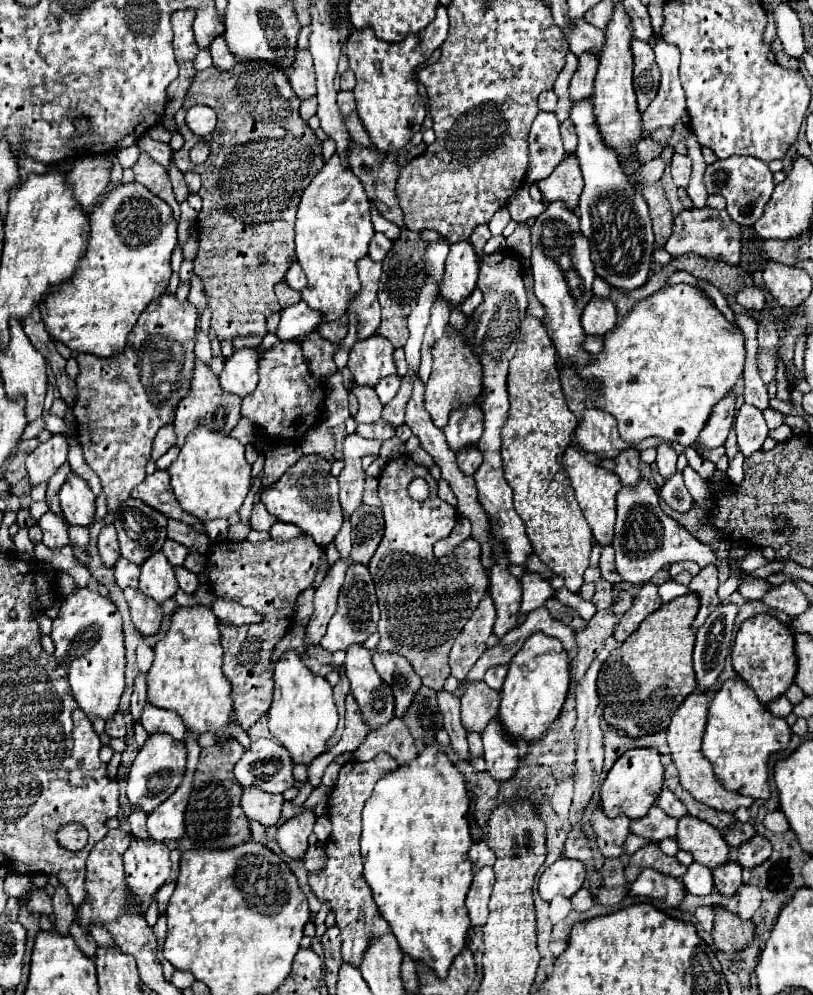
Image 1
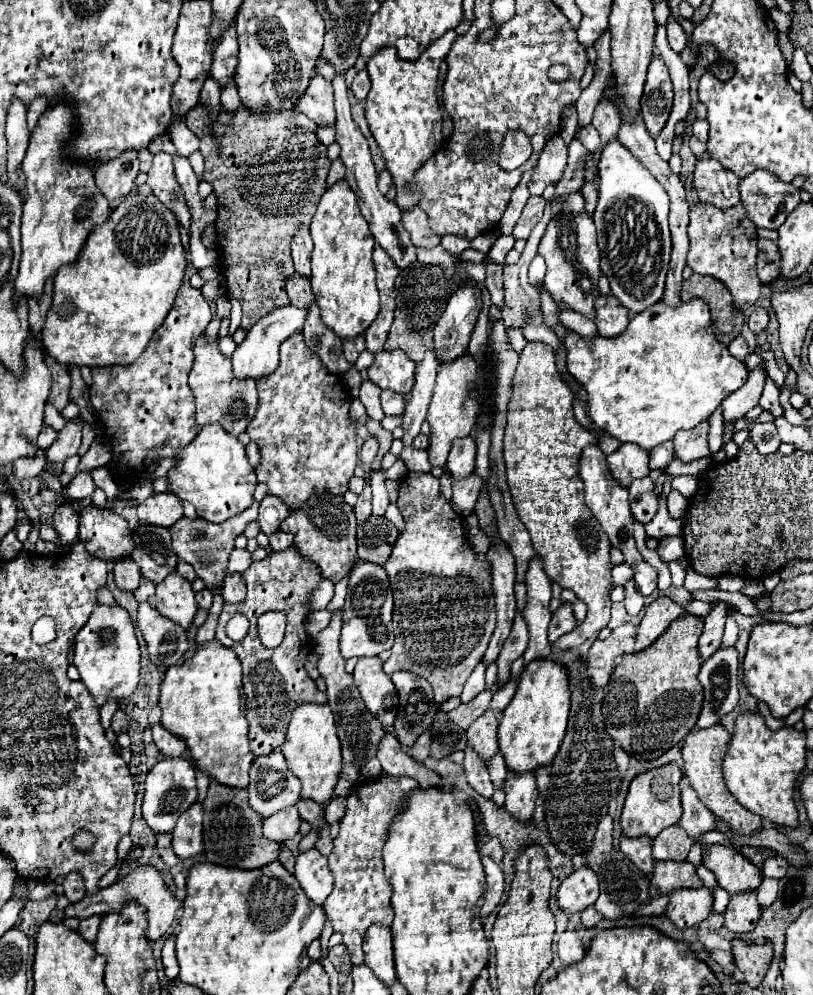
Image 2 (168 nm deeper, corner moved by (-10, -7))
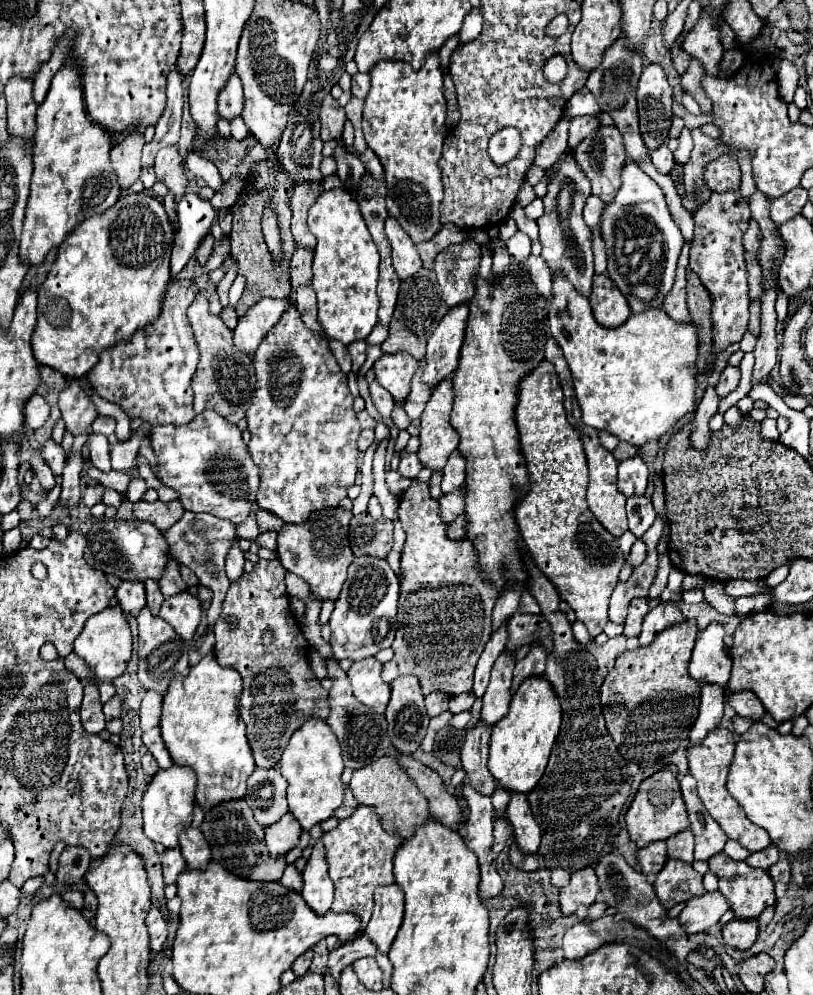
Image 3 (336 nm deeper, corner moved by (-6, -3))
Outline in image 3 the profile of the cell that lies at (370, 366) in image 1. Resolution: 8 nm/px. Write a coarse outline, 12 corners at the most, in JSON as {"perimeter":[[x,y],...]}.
{"perimeter":[[383,354],[377,382],[405,402],[419,362],[409,354]]}

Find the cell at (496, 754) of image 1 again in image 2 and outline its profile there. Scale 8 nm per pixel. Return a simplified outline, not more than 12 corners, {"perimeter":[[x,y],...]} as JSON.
{"perimeter":[[507,772],[505,808],[519,820],[533,816],[533,772]]}

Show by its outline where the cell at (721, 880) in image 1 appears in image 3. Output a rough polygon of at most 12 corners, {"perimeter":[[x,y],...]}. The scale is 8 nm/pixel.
{"perimeter":[[757,920],[723,926],[723,942],[749,950],[757,940]]}

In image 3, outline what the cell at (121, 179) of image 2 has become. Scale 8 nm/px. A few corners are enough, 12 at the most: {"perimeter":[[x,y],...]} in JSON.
{"perimeter":[[131,132],[111,150],[123,190],[139,180],[143,134]]}

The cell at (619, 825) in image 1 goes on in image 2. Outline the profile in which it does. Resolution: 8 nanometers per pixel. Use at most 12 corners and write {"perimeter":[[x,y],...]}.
{"perimeter":[[621,836],[621,852],[645,874],[653,868],[651,838]]}

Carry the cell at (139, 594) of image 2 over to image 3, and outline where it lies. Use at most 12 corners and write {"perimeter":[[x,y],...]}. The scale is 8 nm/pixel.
{"perimeter":[[147,580],[147,608],[157,616],[163,594],[155,580]]}

